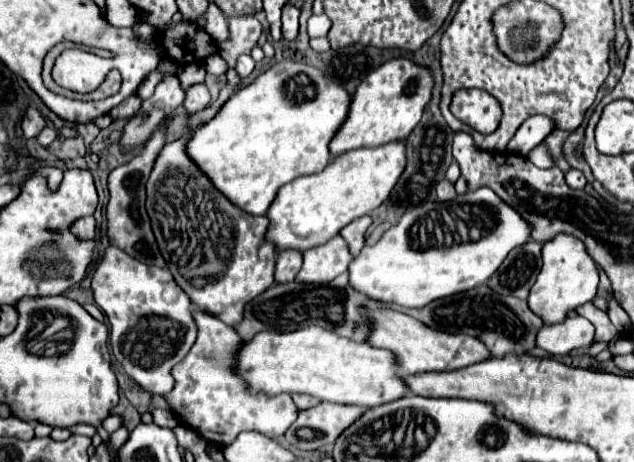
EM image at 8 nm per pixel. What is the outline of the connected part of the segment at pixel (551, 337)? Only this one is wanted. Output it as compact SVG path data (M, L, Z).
M567 318L561 324L543 326L537 334L537 346L553 356L565 356L573 348L587 348L593 342L593 326L583 318Z

